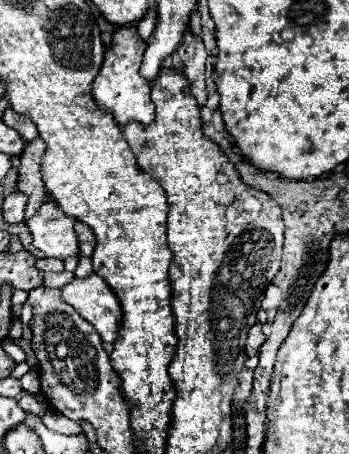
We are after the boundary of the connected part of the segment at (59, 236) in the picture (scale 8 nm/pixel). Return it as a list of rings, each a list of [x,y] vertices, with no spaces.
[[[53,199],[39,209],[39,215],[25,221],[33,233],[33,245],[51,259],[79,259],[79,245],[73,231],[75,219],[67,217]]]

